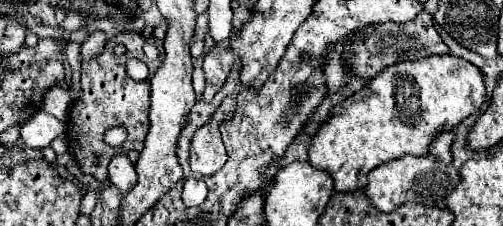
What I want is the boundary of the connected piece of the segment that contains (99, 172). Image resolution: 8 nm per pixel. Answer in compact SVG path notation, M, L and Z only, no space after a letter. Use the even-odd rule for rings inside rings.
M121 33L117 37L113 37L107 43L107 49L99 55L97 61L85 61L81 63L81 91L83 95L71 103L69 109L69 121L67 121L67 147L69 153L75 157L75 163L79 167L81 173L91 173L99 183L107 181L107 165L113 159L113 155L117 153L127 153L131 149L141 151L143 149L143 141L145 135L149 131L149 97L151 97L151 89L149 89L149 77L145 81L133 81L129 79L127 71L125 71L125 61L135 57L135 59L143 59L143 35L137 33ZM115 45L125 45L127 51L125 55L117 57L113 53ZM113 125L123 125L127 129L127 141L119 147L107 147L103 143L103 133L107 127ZM101 155L101 163L95 165L93 157Z

